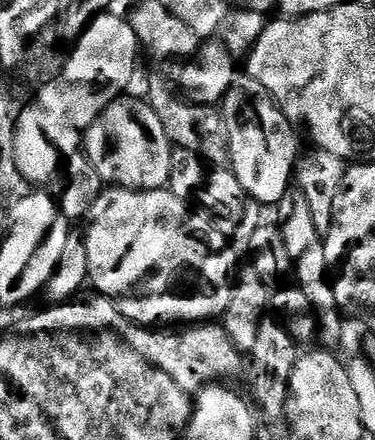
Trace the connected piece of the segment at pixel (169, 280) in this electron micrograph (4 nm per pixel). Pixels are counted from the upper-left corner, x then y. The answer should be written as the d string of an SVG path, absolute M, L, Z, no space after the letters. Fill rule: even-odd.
M110 186L108 189L102 190L100 197L95 201L95 205L89 210L88 223L89 228L84 228L83 234L87 245L87 265L89 266L89 283L92 290L96 294L105 295L108 299L116 301L121 314L126 315L132 323L142 325L200 325L224 316L227 305L231 305L235 268L238 263L236 253L229 248L232 247L230 240L226 239L223 233L219 233L219 229L215 229L215 225L204 214L194 213L190 204L185 203L179 197L175 197L173 191L168 189L129 191L125 187Z

